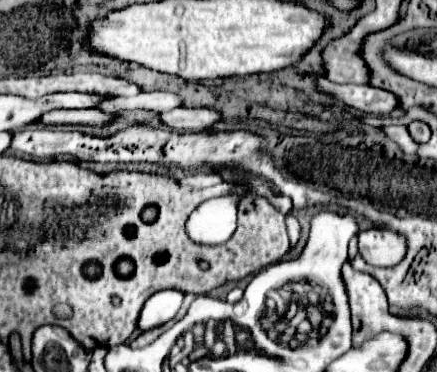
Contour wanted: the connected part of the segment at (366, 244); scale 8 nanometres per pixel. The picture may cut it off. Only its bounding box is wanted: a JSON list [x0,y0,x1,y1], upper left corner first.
[359,229,405,267]

